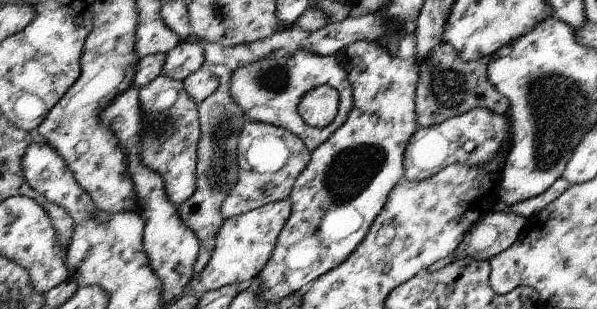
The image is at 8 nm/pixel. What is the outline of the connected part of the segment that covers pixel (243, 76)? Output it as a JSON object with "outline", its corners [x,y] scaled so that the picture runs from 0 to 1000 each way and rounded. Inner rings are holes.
{"outline":[[[501,162],[491,188],[437,188],[407,220],[395,220],[384,259],[384,304],[390,327],[419,392],[441,395],[477,414],[504,447],[523,495],[538,466],[548,463],[558,434],[586,382],[595,343],[593,278],[583,252],[583,233],[561,181],[534,181],[518,175],[514,162]],[[534,278],[553,278],[566,298],[566,359],[558,395],[544,414],[518,408],[501,375],[504,317]]]}

